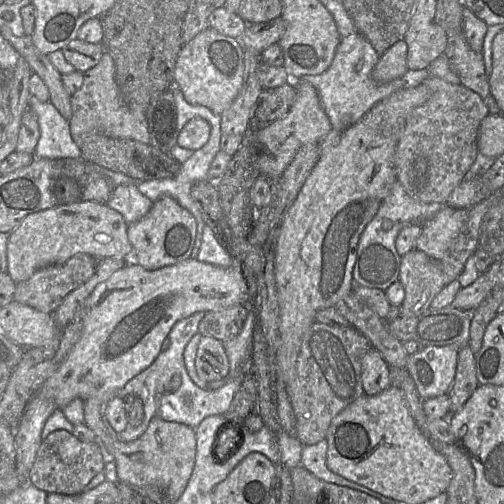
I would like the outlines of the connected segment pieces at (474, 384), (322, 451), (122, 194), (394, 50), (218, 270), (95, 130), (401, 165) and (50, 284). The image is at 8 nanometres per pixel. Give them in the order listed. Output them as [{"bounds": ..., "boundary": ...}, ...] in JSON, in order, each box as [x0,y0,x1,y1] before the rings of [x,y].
[{"bounds":[448,344,479,413],"boundary":[[[469,344],[462,346],[459,350],[455,380],[448,392],[451,413],[459,411],[479,385],[475,354]]]},{"bounds":[301,438,382,501],"boundary":[[[326,438],[314,445],[303,445],[301,465],[323,481],[362,491],[382,501],[382,496],[372,492],[372,489],[332,472],[327,466],[327,451]]]},{"bounds":[105,183,153,225],"boundary":[[[131,183],[113,188],[105,204],[120,213],[129,225],[146,215],[153,202],[138,190],[136,183]]]},{"bounds":[372,40,408,84],"boundary":[[[399,40],[393,44],[384,54],[372,70],[372,79],[377,84],[385,84],[402,77],[408,70],[408,47],[405,40]]]},{"bounds":[36,257,252,409],"boundary":[[[190,257],[174,265],[146,270],[136,262],[128,262],[106,281],[98,284],[85,301],[83,330],[67,357],[36,391],[62,409],[76,398],[95,398],[106,403],[130,379],[150,366],[161,352],[163,340],[179,320],[196,312],[225,309],[234,305],[250,305],[252,296],[236,265],[219,267]]]},{"bounds":[68,51,149,147],"boundary":[[[104,51],[98,64],[83,73],[83,83],[70,96],[70,103],[72,115],[68,121],[69,129],[78,147],[86,136],[92,134],[149,144],[145,113],[131,110],[124,102],[115,80],[115,64],[107,51]]]},{"bounds":[395,75,490,204],"boundary":[[[431,75],[423,83],[430,91],[430,98],[417,107],[406,121],[395,153],[397,179],[413,199],[423,203],[446,204],[452,191],[466,179],[467,172],[479,154],[478,129],[490,111],[479,94],[462,84],[451,84]]]},{"bounds":[14,253,99,314],"boundary":[[[79,253],[68,260],[47,265],[35,271],[25,281],[16,283],[14,301],[30,306],[38,311],[52,314],[67,294],[89,280],[95,273],[99,259],[85,253]]]}]

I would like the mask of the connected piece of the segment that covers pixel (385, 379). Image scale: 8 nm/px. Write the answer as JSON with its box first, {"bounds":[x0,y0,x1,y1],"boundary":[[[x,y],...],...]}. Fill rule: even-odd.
{"bounds":[362,348,392,395],"boundary":[[[375,348],[370,349],[362,359],[362,384],[364,394],[376,395],[392,385],[390,366]]]}

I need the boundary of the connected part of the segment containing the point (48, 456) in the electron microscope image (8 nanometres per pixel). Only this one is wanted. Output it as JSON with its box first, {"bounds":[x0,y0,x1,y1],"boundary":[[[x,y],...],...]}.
{"bounds":[28,429,105,495],"boundary":[[[59,429],[45,437],[36,453],[28,481],[46,493],[75,495],[85,491],[91,479],[104,469],[105,462],[99,445],[84,442],[72,432]]]}

